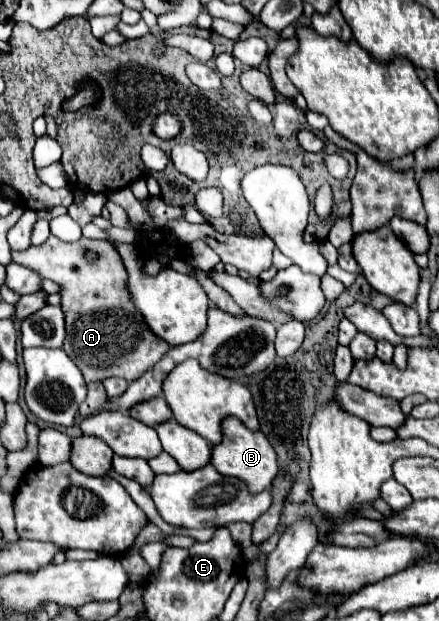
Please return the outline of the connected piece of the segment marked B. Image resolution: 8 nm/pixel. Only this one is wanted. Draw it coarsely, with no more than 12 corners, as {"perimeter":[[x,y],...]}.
{"perimeter":[[225,418],[213,446],[221,474],[239,478],[251,494],[279,476],[265,434]]}

